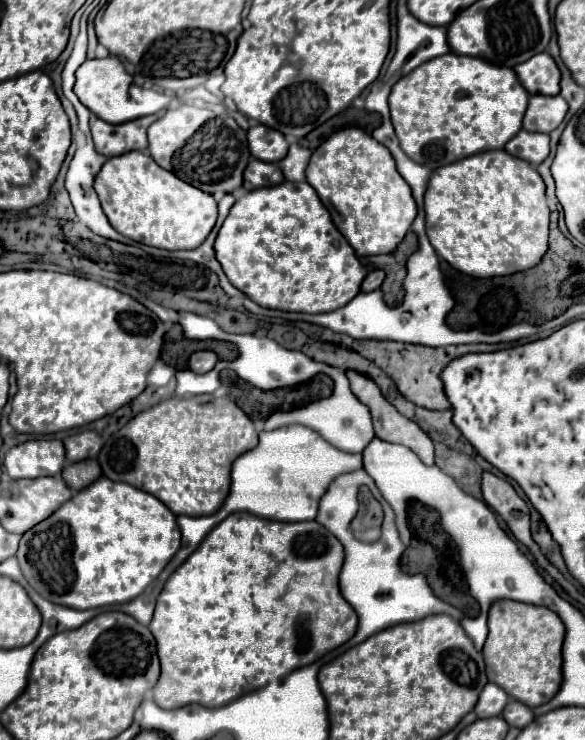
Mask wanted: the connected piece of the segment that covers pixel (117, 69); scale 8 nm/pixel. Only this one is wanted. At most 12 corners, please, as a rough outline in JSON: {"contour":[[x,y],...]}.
{"contour":[[117,57],[87,59],[75,95],[103,121],[159,113],[171,97],[133,83]]}

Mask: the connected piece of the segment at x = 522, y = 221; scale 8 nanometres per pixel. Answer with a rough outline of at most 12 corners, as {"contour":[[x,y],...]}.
{"contour":[[483,151],[435,169],[427,237],[471,277],[547,253],[545,183]]}

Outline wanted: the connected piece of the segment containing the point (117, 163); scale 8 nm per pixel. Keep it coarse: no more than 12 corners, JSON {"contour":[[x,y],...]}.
{"contour":[[139,151],[107,159],[95,191],[115,231],[195,249],[217,203]]}

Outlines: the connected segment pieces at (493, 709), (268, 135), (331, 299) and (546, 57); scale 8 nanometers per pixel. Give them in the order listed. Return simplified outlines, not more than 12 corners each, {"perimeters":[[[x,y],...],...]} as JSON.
{"perimeters":[[[499,685],[483,689],[475,713],[479,719],[499,717],[509,695]],[[269,127],[247,131],[251,155],[277,163],[287,155],[289,143]],[[309,183],[245,193],[215,239],[267,309],[335,311],[367,269]],[[549,53],[519,63],[531,95],[559,95],[561,73]]]}

